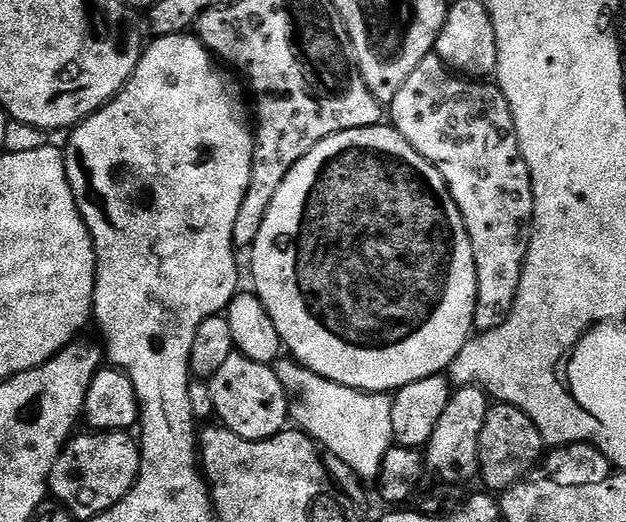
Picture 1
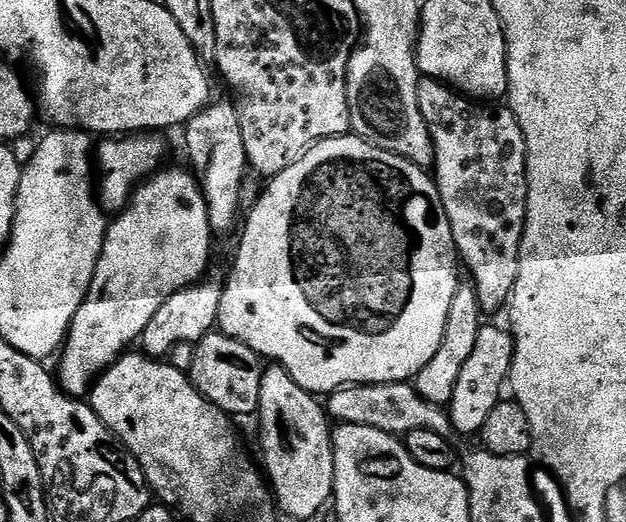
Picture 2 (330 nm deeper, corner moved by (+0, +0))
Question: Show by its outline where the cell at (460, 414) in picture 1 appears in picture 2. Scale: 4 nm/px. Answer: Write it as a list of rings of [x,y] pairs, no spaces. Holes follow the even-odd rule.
[[[485,323],[478,334],[478,343],[470,354],[466,366],[462,366],[462,375],[458,377],[458,386],[454,386],[454,398],[447,405],[448,418],[453,429],[464,436],[475,437],[480,427],[486,422],[486,417],[494,406],[498,406],[502,399],[500,387],[505,387],[512,371],[512,359],[516,353],[516,341],[507,327],[495,328]]]

